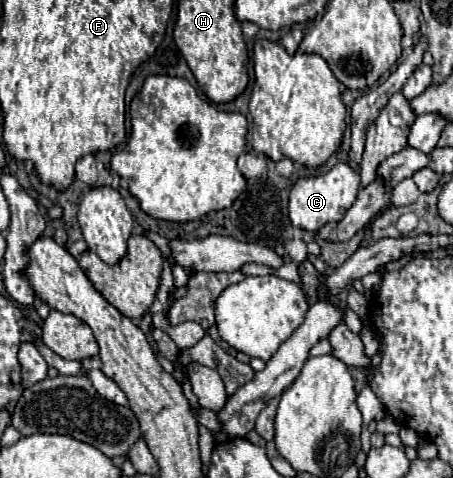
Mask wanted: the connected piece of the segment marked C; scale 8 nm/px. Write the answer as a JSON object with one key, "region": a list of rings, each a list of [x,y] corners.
{"region":[[[338,163],[328,173],[322,173],[322,175],[300,177],[290,191],[288,217],[292,225],[314,233],[330,221],[340,221],[350,209],[350,205],[356,201],[358,185],[360,185],[360,175],[348,163]]]}

